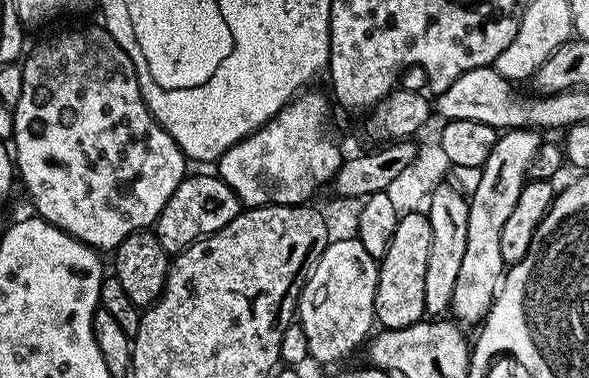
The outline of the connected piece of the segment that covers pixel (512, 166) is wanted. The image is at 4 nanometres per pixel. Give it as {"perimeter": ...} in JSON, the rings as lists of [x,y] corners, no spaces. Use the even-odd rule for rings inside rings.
{"perimeter":[[[535,128],[500,133],[493,144],[493,152],[489,152],[489,160],[485,160],[483,165],[477,192],[469,195],[469,236],[465,239],[465,256],[457,275],[457,284],[453,287],[450,309],[454,321],[464,327],[482,323],[495,302],[505,273],[501,256],[501,227],[505,220],[509,220],[517,204],[517,196],[521,196],[521,188],[528,181],[529,164],[533,164],[537,156],[540,141],[540,131]]]}

